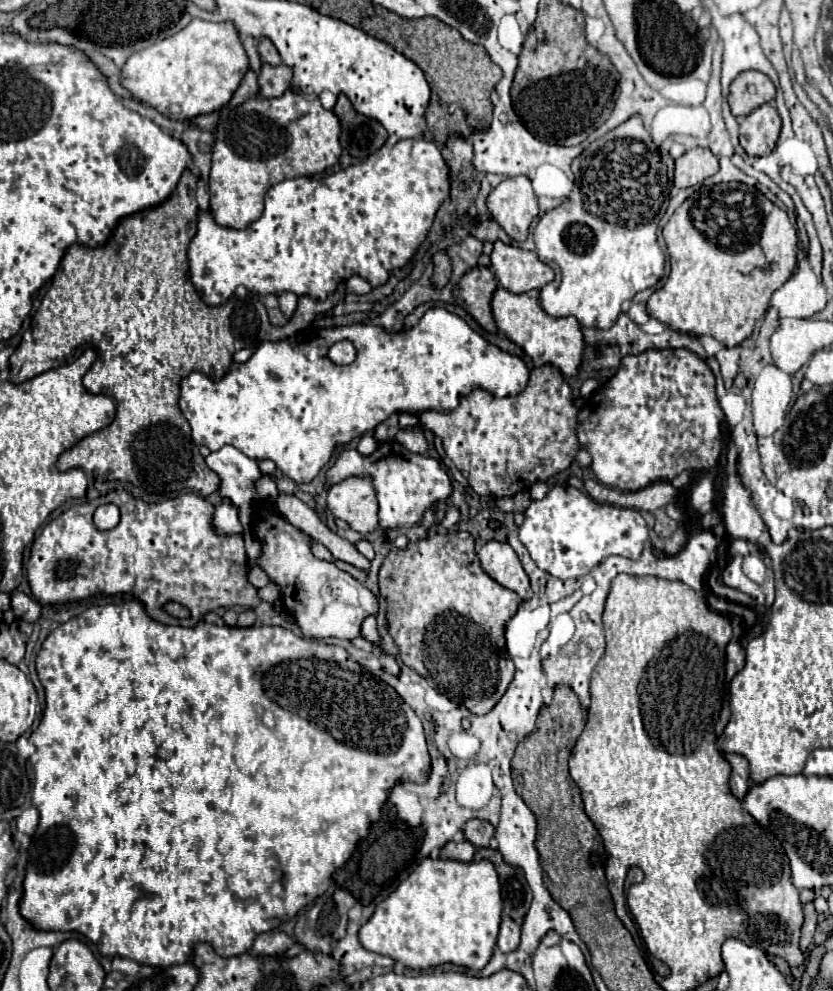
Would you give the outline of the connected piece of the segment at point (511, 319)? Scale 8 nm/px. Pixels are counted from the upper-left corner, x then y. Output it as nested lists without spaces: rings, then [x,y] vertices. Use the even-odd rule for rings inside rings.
[[[498,287],[492,295],[492,315],[498,331],[502,331],[512,343],[524,349],[524,353],[534,361],[536,367],[542,365],[554,365],[558,367],[566,377],[576,375],[578,365],[582,361],[582,333],[580,325],[574,317],[550,317],[538,303],[538,291],[526,291],[526,293],[510,293],[502,287]]]

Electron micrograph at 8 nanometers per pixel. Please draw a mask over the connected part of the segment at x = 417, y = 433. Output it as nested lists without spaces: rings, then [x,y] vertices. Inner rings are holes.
[[[420,423],[414,425],[412,429],[414,429],[414,431],[398,429],[396,439],[398,439],[406,449],[410,449],[412,453],[422,453],[422,455],[426,455],[426,451],[428,451],[428,441],[426,441],[426,437],[424,437],[424,431],[422,431]]]

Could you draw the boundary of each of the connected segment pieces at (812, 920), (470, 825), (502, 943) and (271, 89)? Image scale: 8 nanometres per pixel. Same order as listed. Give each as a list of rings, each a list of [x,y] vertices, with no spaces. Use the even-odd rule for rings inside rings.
[[[812,903],[804,905],[804,925],[802,925],[802,937],[800,937],[800,949],[806,951],[812,943],[812,935],[816,931],[816,909]]]
[[[470,819],[464,827],[464,837],[474,847],[490,847],[490,839],[494,837],[494,827],[482,819]]]
[[[504,917],[498,933],[498,949],[502,953],[510,953],[518,949],[518,945],[520,945],[520,923],[516,923],[510,917]]]
[[[262,63],[258,75],[258,97],[280,97],[286,93],[292,81],[292,69],[288,65],[268,65]]]

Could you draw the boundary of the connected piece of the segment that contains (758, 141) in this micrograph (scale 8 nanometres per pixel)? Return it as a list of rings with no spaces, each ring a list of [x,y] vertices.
[[[772,105],[754,109],[740,123],[740,145],[750,157],[762,157],[772,153],[780,135],[780,115]]]

